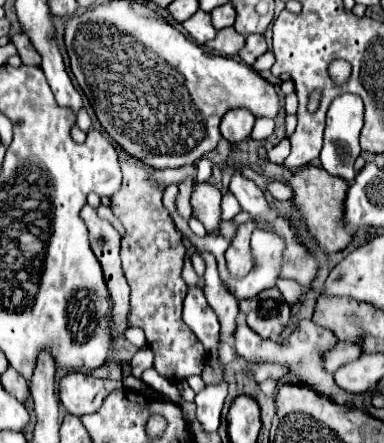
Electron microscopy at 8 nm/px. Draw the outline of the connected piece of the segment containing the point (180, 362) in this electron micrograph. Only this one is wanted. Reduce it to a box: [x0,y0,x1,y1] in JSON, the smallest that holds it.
[112,160,206,382]

